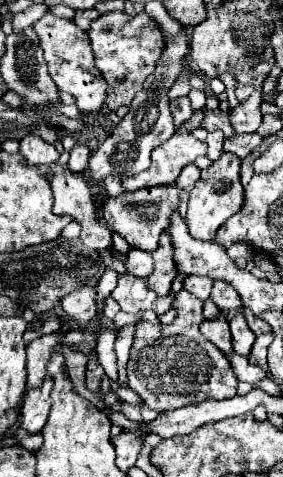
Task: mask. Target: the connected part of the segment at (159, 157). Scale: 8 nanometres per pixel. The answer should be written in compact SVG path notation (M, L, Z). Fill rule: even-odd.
M175 133L151 153L151 167L147 171L139 173L137 177L123 179L123 189L135 191L141 187L175 183L181 169L205 153L207 145L195 139L191 133Z

